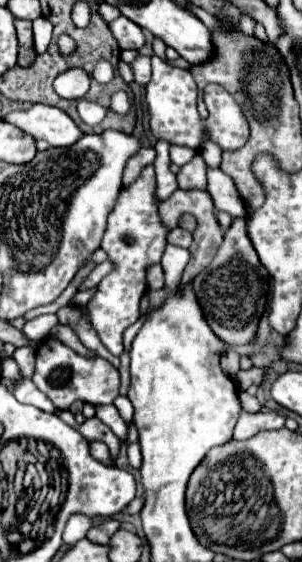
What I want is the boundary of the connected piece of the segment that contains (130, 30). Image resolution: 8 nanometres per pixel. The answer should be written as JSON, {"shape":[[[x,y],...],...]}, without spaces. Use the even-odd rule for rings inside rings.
{"shape":[[[119,16],[109,24],[115,40],[119,42],[121,50],[139,50],[145,44],[145,34],[141,26],[135,26],[135,22],[129,22],[127,18]]]}

